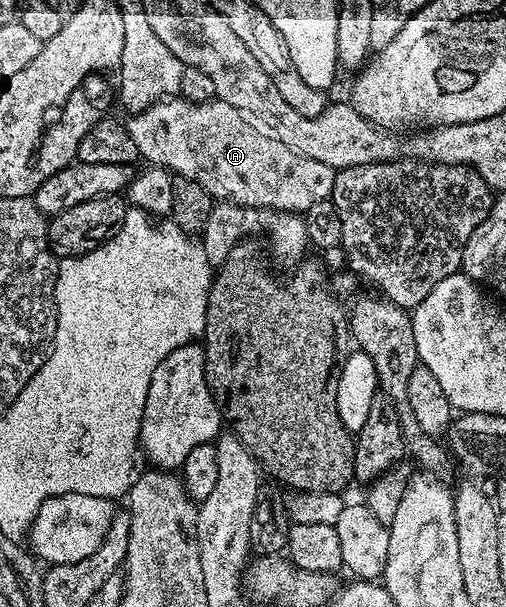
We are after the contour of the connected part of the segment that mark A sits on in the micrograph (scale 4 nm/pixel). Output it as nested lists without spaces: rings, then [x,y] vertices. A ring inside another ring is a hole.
[[[172,96],[161,102],[154,102],[149,108],[132,113],[125,125],[137,152],[144,163],[162,166],[172,175],[187,177],[211,194],[215,200],[236,202],[239,206],[256,206],[262,210],[285,210],[302,212],[308,210],[317,200],[330,198],[337,171],[321,160],[309,160],[293,148],[285,148],[281,140],[268,134],[258,122],[250,119],[233,104],[218,100],[189,102],[182,96]]]

